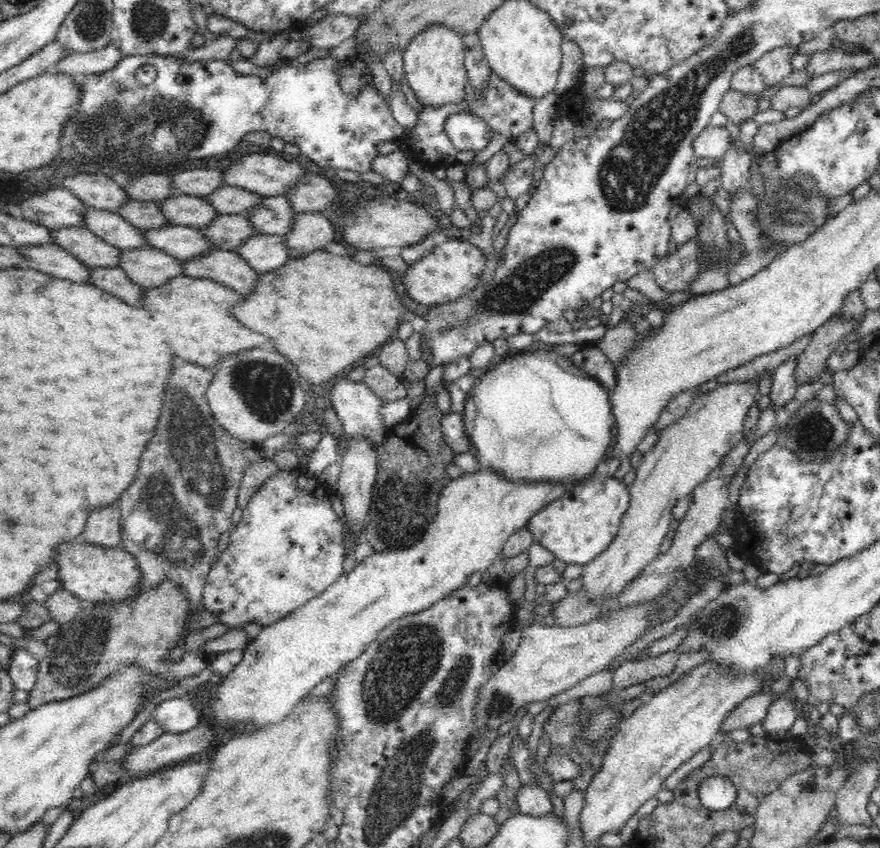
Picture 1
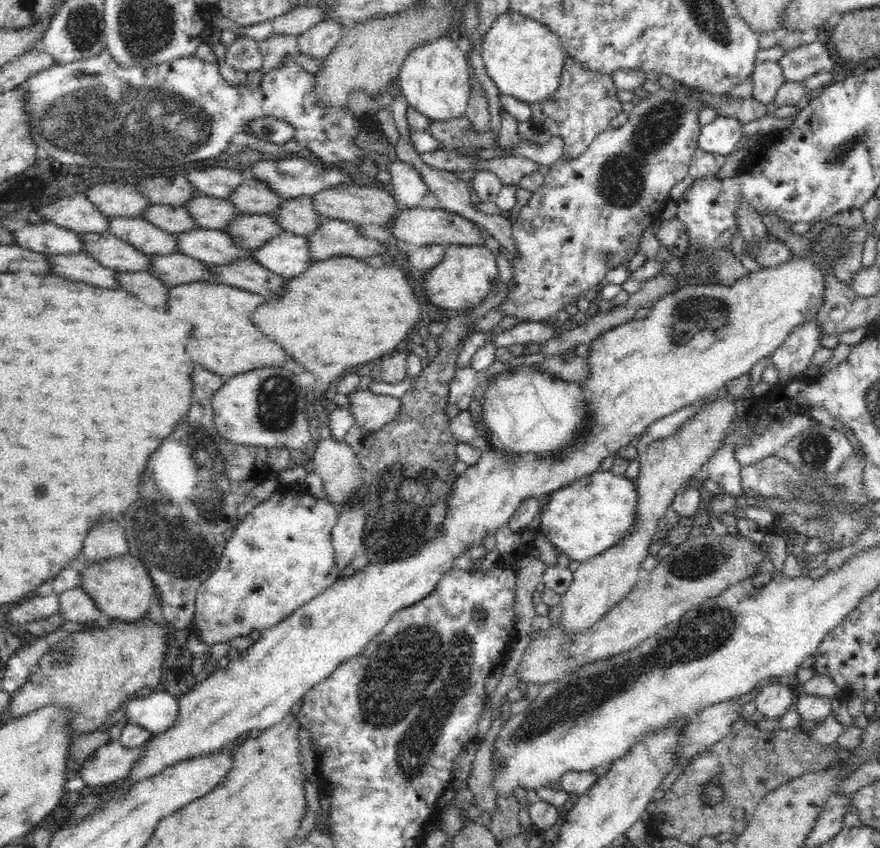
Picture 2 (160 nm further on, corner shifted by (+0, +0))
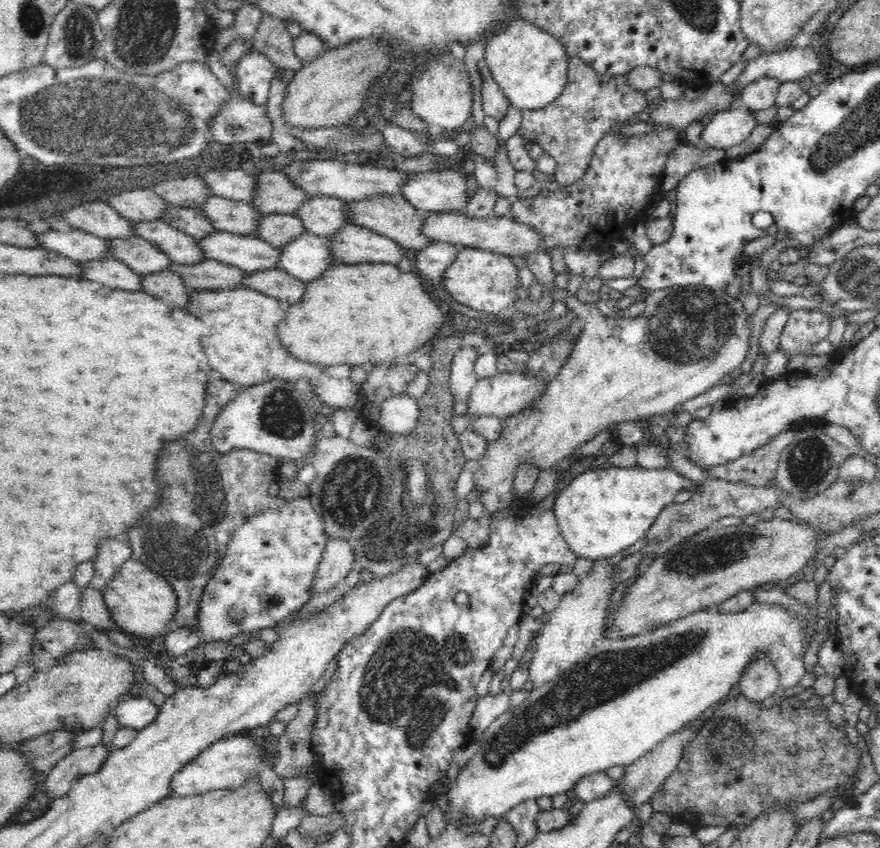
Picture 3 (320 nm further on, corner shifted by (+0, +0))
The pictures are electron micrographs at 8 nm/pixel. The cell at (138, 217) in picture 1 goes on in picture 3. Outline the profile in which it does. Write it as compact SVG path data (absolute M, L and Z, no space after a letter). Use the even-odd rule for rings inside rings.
M168 205L161 220L175 229L192 236L197 241L210 236L215 231L212 222L202 209L179 208Z

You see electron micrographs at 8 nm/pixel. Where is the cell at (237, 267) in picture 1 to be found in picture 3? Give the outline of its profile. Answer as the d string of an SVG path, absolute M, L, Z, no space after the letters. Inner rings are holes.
M282 268L249 274L242 286L278 299L286 308L300 302L306 293L306 283L288 275Z

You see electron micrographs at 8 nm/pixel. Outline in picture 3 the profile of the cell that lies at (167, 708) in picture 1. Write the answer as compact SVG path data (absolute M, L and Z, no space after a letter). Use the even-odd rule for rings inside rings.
M134 697L113 705L112 713L121 727L142 730L158 714L158 707L148 698Z

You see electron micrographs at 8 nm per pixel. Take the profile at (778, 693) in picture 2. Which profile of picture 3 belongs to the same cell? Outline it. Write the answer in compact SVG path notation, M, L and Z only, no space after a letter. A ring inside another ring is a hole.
M756 656L754 662L748 663L740 682L737 693L751 701L768 704L772 695L780 686L780 676L774 662L769 656Z

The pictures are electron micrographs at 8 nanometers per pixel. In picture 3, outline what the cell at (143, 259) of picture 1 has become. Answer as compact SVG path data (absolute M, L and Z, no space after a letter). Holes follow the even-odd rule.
M208 258L190 266L171 263L168 270L176 272L184 280L186 287L198 291L236 288L249 276L238 267Z

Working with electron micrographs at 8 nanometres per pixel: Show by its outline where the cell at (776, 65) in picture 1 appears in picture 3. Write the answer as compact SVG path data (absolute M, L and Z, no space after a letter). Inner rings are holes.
M762 76L750 82L741 91L742 107L752 110L764 110L775 104L781 82L776 78Z

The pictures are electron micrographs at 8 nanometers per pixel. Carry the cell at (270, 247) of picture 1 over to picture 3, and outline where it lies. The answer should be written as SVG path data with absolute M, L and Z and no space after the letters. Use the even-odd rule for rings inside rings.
M302 234L280 248L278 268L304 283L319 279L334 262L330 255L330 239L313 234Z

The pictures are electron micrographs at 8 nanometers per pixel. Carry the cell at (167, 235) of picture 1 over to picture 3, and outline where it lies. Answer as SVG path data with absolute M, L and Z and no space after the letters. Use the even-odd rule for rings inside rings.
M214 231L198 241L208 259L235 266L252 275L269 269L278 269L280 249L255 235Z

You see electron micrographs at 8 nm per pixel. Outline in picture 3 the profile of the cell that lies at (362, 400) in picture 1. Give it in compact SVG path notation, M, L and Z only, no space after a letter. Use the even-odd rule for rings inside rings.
M395 395L384 400L380 406L381 417L378 428L382 432L409 434L418 425L417 399L406 395Z

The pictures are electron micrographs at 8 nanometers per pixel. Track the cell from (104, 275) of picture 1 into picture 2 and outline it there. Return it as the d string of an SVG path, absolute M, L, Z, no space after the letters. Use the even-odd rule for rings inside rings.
M148 271L118 273L119 288L144 300L150 306L162 306L168 299L169 288Z

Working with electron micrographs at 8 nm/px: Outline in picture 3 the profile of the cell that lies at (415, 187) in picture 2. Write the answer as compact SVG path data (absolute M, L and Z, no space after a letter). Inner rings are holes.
M444 169L414 173L400 189L418 212L425 214L462 212L469 202L465 174Z

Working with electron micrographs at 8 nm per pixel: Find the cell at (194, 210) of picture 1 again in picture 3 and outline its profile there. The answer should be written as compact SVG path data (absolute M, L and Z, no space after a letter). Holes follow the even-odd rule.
M213 195L202 210L216 231L242 235L254 235L263 216L250 204Z

